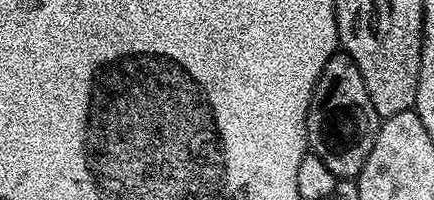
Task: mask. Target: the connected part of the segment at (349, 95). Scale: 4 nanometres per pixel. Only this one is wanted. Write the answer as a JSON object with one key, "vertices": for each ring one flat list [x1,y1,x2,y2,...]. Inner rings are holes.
{"vertices":[[334,54,316,81,306,114,309,154,320,157,320,161,324,161,324,165,328,165,328,169,332,169,339,179,353,179,362,172,364,161,368,161,368,153,372,153,372,145,376,145,379,126,380,120,376,109,372,109,368,89,364,89,360,69,356,69,350,55]]}

